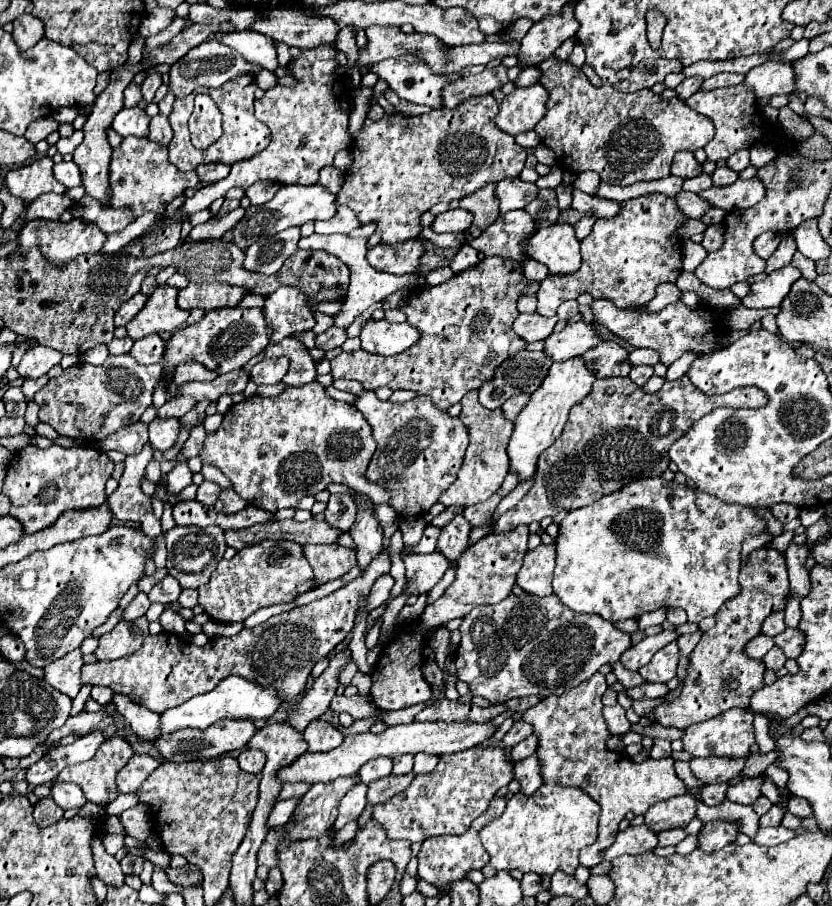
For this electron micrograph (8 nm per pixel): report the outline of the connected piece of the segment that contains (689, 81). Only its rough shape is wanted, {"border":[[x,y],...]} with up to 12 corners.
{"border":[[685,78],[675,88],[679,98],[687,100],[699,90],[701,78]]}

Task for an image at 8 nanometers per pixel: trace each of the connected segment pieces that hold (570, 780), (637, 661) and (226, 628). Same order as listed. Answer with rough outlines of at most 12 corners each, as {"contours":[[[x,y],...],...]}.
{"contours":[[[605,676],[523,712],[543,782],[601,804],[587,868],[627,812],[687,792],[671,756],[607,748]],[[663,630],[647,636],[621,656],[627,670],[643,668],[649,658],[677,638],[677,632]],[[209,620],[203,626],[209,638],[233,636],[241,632],[243,622],[221,624]]]}

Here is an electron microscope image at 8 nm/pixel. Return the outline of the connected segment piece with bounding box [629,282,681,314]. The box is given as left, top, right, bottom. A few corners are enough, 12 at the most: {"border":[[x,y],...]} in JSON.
{"border":[[675,284],[657,286],[655,298],[647,306],[631,306],[629,310],[659,312],[681,300]]}

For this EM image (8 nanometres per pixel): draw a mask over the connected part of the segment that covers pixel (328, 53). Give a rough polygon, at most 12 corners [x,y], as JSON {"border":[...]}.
{"border":[[333,46],[291,60],[295,88],[255,100],[271,144],[163,216],[181,222],[229,188],[315,184],[351,146]]}

